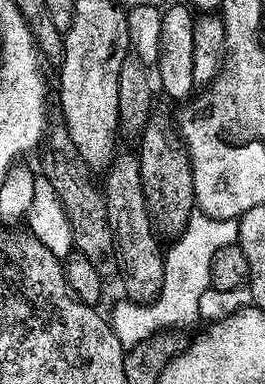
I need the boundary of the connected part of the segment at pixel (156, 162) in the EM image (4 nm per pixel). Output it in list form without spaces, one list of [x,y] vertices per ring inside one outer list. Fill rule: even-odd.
[[[158,117],[152,118],[137,144],[139,172],[145,193],[145,205],[155,228],[156,236],[174,240],[187,227],[189,217],[196,210],[191,160],[182,146],[174,147],[167,136],[167,127]]]

